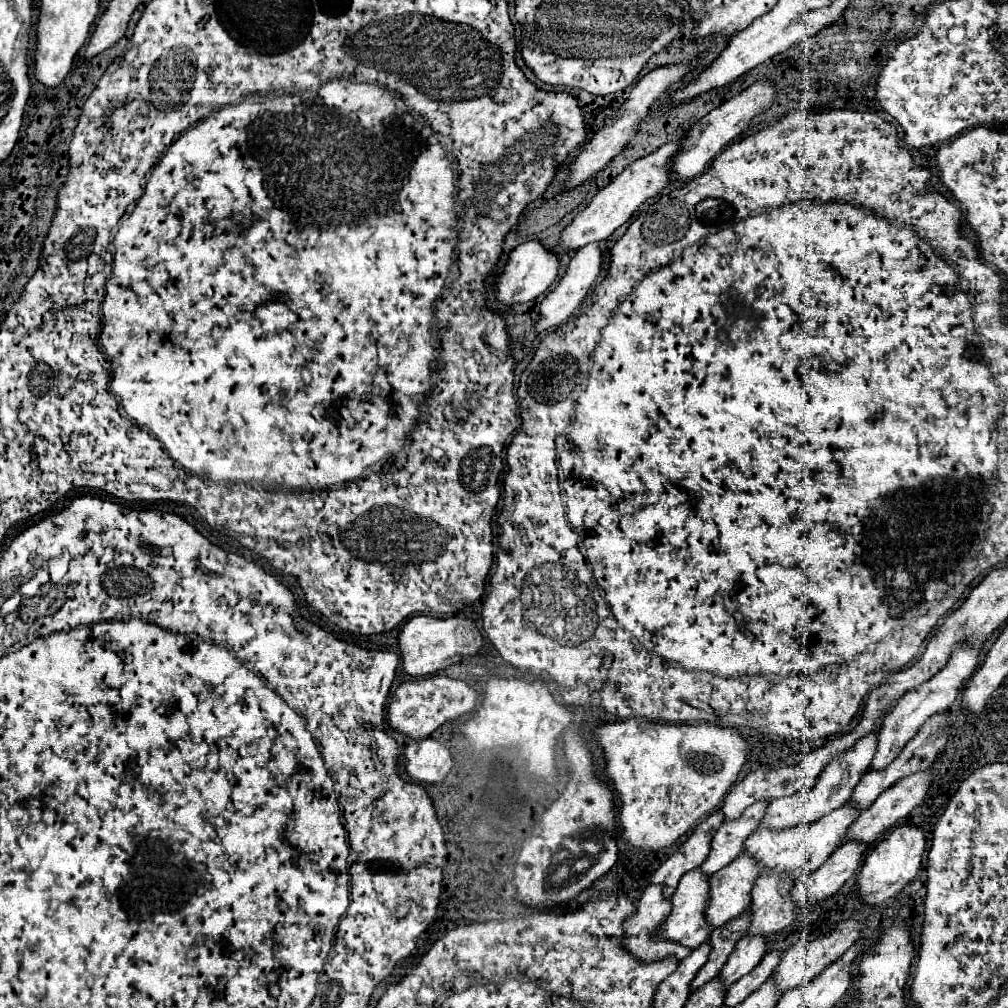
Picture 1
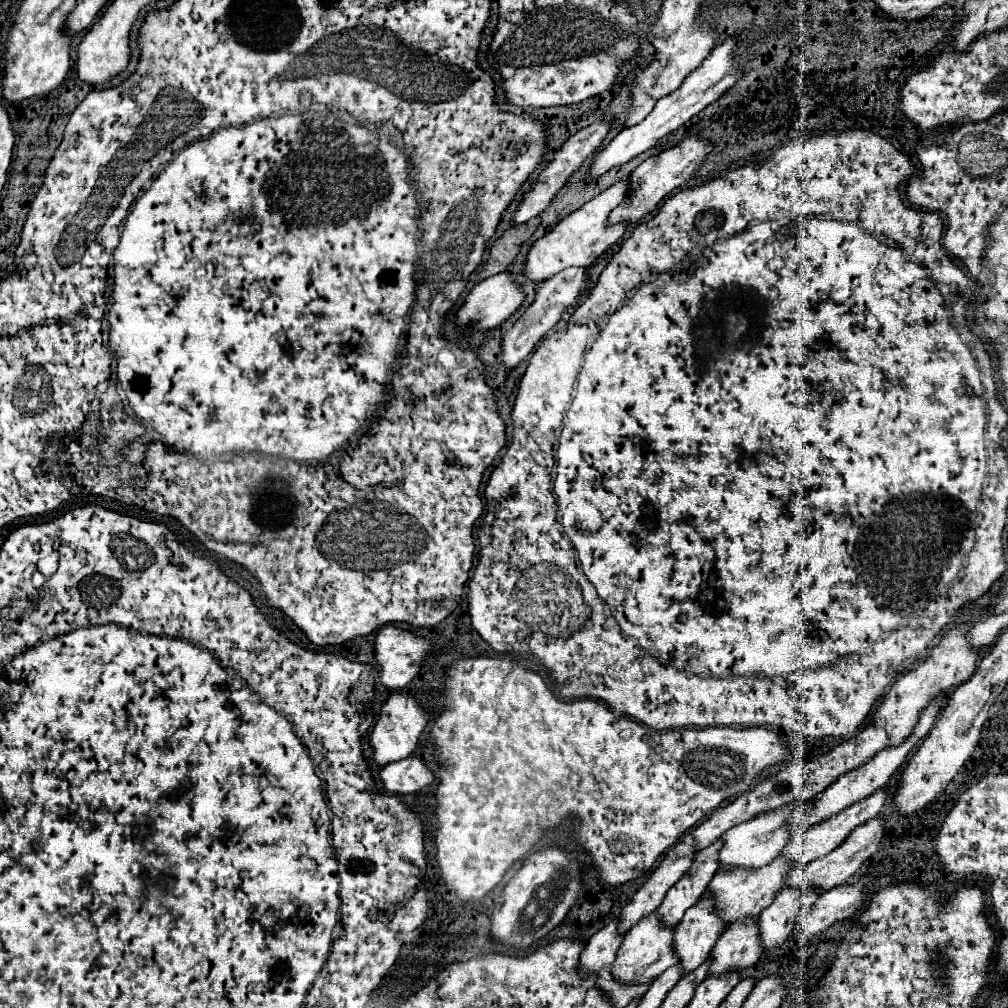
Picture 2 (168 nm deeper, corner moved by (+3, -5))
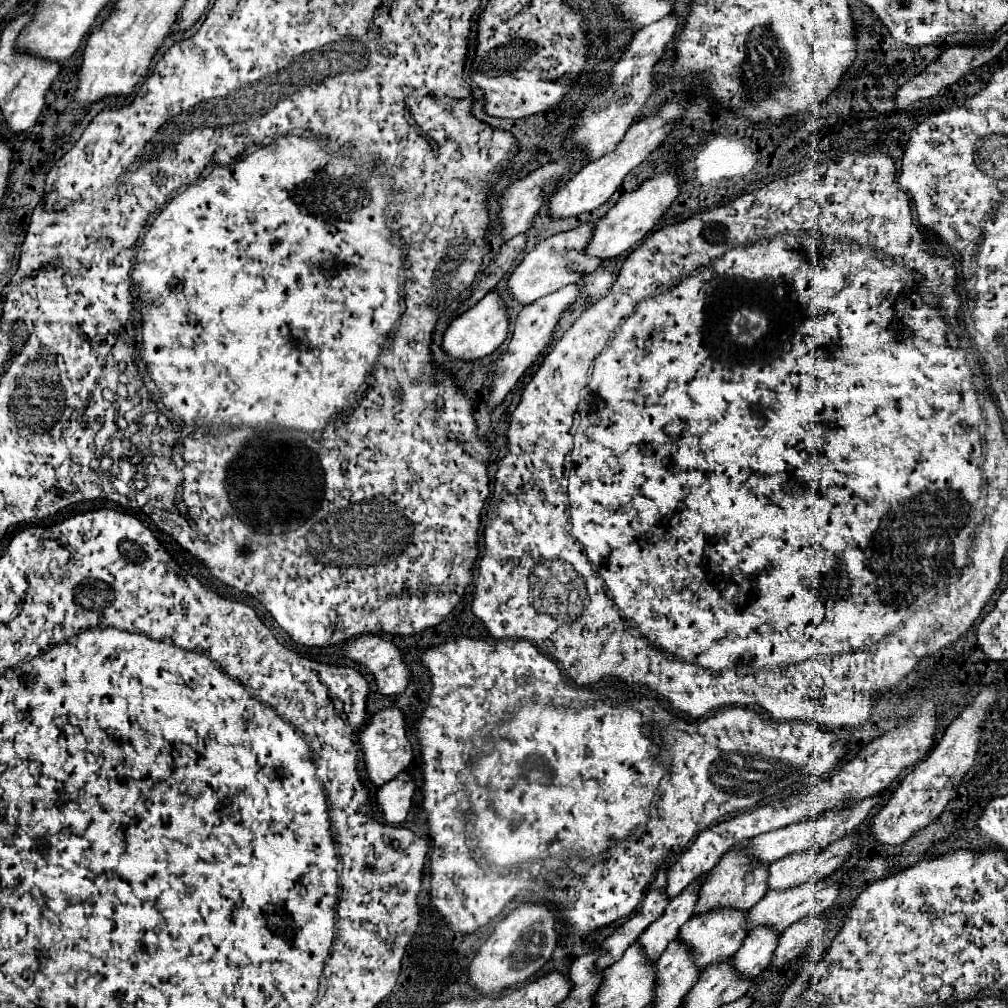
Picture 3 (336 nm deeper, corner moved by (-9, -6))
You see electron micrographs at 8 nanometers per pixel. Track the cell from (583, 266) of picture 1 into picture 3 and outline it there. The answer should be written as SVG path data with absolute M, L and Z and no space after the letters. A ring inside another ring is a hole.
M572 284L572 286L566 286L554 294L548 294L528 306L522 308L522 312L518 314L516 318L516 324L514 324L514 334L512 334L512 340L508 344L508 350L504 354L500 354L500 358L496 360L496 370L494 370L494 384L492 384L492 392L490 392L490 398L486 400L486 410L494 410L502 404L502 400L506 398L506 394L512 390L512 386L518 382L518 378L534 364L534 360L538 358L538 354L548 346L550 342L550 336L552 336L552 330L556 328L560 316L572 306L572 302L576 300L578 292L580 292L582 286L578 284Z

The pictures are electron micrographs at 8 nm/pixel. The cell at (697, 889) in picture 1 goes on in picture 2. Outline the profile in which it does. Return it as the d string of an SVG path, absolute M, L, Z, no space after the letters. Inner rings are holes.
M656 911L644 917L638 925L634 925L624 935L624 943L618 951L616 965L612 965L612 973L616 975L616 979L624 983L650 983L660 973L664 973L664 969L676 965L678 957L676 957L676 947L672 945L674 931L676 931L674 925L664 925L664 921L660 921L660 915Z

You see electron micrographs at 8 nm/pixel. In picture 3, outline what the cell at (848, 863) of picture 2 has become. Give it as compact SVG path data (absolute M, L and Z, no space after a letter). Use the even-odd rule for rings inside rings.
M818 880L818 882L808 882L802 886L794 886L792 890L768 890L766 896L748 910L746 914L746 930L754 930L756 926L770 926L776 932L784 932L784 928L788 928L790 924L806 918L806 916L814 916L824 912L826 908L830 908L836 900L836 896L840 894L840 884L832 884L830 880Z

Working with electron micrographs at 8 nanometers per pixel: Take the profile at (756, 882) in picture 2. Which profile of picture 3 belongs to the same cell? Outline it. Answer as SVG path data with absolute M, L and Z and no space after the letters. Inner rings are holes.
M712 910L708 914L702 914L698 918L688 920L682 928L680 928L680 942L684 942L692 954L696 954L696 966L700 966L700 970L704 970L706 966L718 964L722 960L728 960L742 944L742 940L746 938L746 912L738 912L738 910Z

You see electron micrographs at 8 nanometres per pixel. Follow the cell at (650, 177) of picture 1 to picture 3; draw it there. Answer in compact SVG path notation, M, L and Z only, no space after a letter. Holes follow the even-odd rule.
M582 224L574 230L560 232L560 234L554 234L550 238L542 240L532 252L528 252L524 256L520 266L516 266L516 270L510 274L510 278L506 282L506 290L510 292L510 296L516 302L520 302L522 306L526 306L568 284L576 284L582 280L584 274L594 272L602 262L598 258L586 256L582 252L586 242L590 242L590 238L592 238L592 230L594 230L594 224Z

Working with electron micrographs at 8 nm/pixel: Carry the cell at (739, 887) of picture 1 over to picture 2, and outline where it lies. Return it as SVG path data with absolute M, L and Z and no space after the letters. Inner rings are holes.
M704 895L692 909L688 909L688 913L684 913L680 925L676 925L676 935L674 935L676 953L680 957L684 973L694 971L708 959L708 949L716 945L716 937L720 937L720 933L724 933L726 927L728 925L720 925L720 917L716 917L716 909L712 909L712 899L708 897L708 901L704 901Z

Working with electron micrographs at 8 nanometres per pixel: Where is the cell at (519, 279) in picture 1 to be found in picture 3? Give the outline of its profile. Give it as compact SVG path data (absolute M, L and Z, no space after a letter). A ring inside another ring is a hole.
M490 292L476 306L472 306L460 318L454 318L450 322L448 330L444 332L442 350L454 360L462 360L462 362L480 360L492 354L504 342L506 334L508 334L508 310L500 300L500 296L496 292Z

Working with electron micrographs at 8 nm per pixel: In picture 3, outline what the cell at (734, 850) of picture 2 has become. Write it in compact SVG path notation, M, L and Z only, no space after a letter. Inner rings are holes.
M732 848L724 858L718 862L714 870L708 872L706 884L700 888L700 902L696 902L696 914L700 916L704 912L712 912L716 908L734 908L734 910L750 910L768 890L768 868L766 866L754 866L744 858L744 850Z

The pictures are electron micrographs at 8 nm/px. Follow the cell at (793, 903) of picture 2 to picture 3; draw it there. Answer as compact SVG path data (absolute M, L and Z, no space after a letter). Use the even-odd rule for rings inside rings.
M758 926L748 934L734 954L734 970L744 980L754 980L770 962L778 942L778 932L768 926Z

